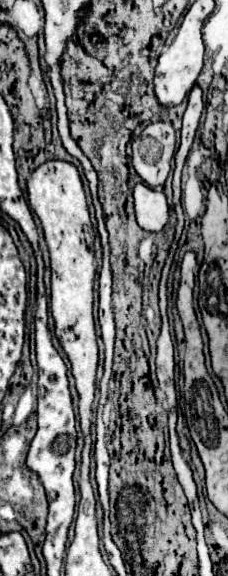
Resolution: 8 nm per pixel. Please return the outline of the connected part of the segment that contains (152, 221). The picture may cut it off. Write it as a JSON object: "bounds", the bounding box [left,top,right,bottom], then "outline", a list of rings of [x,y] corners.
{"bounds":[133,184,169,232],"outline":[[[135,184],[133,198],[135,198],[137,224],[149,232],[163,230],[163,226],[169,220],[169,206],[165,196],[149,188],[147,184]]]}

